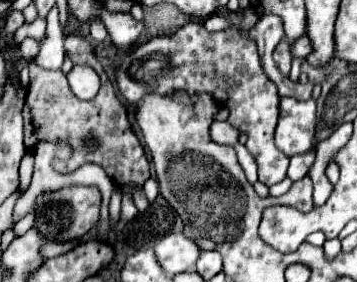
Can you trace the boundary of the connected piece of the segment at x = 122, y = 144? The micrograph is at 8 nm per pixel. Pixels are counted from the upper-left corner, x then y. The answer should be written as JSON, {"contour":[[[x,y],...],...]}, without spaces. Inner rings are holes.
{"contour":[[[76,35],[66,37],[66,53],[72,57],[72,61],[78,65],[92,67],[102,81],[98,95],[90,101],[76,97],[72,93],[72,89],[68,87],[66,77],[60,71],[46,71],[46,69],[40,69],[34,61],[32,62],[30,65],[30,87],[28,87],[28,95],[26,95],[26,113],[32,115],[32,127],[34,127],[32,141],[54,141],[54,143],[62,141],[62,143],[68,143],[72,147],[70,159],[54,159],[52,161],[52,167],[58,173],[70,173],[84,163],[96,163],[118,185],[120,185],[118,177],[132,177],[128,183],[142,187],[144,181],[150,177],[150,163],[146,159],[146,153],[144,153],[138,137],[132,131],[126,107],[120,103],[106,69],[98,63],[98,59],[94,57],[92,51],[94,51],[92,41],[80,39]],[[88,135],[90,137],[94,135],[100,143],[96,153],[88,153],[82,145],[84,137],[88,137]]]}

